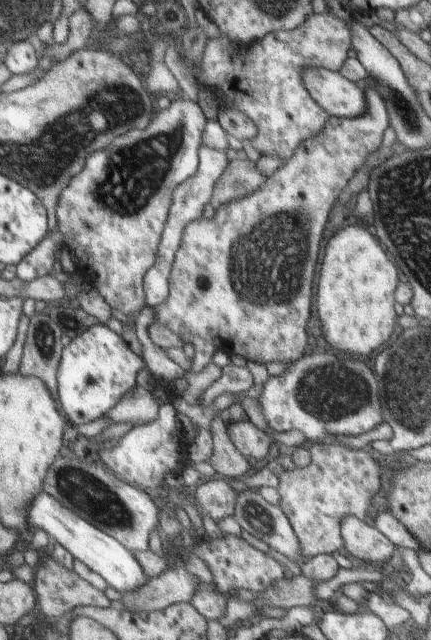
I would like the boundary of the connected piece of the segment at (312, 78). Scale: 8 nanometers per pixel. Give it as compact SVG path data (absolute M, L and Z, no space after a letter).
M313 66L303 71L301 79L313 101L329 116L352 118L367 109L363 91L337 71Z

